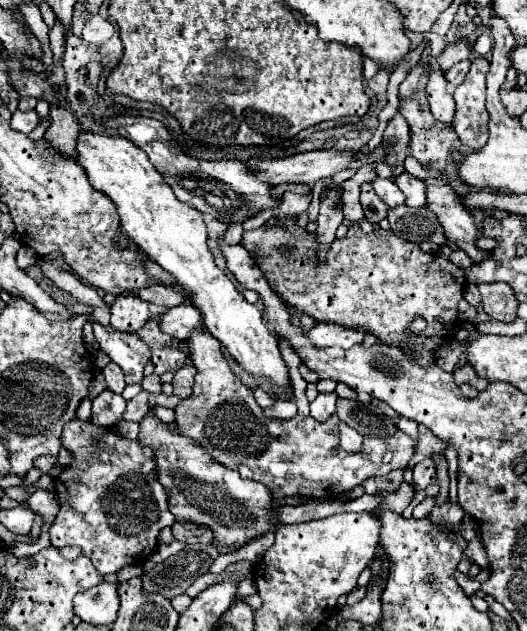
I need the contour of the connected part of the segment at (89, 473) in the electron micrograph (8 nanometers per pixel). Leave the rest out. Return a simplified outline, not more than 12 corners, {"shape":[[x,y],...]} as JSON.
{"shape":[[71,419],[51,545],[103,575],[175,523],[153,449]]}

